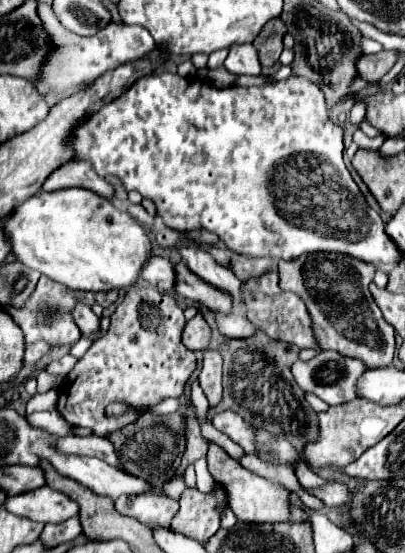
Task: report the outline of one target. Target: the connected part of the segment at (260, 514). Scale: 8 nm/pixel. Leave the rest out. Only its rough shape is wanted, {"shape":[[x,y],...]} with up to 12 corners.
{"shape":[[215,443],[213,481],[245,523],[289,519],[289,491],[247,471]]}

